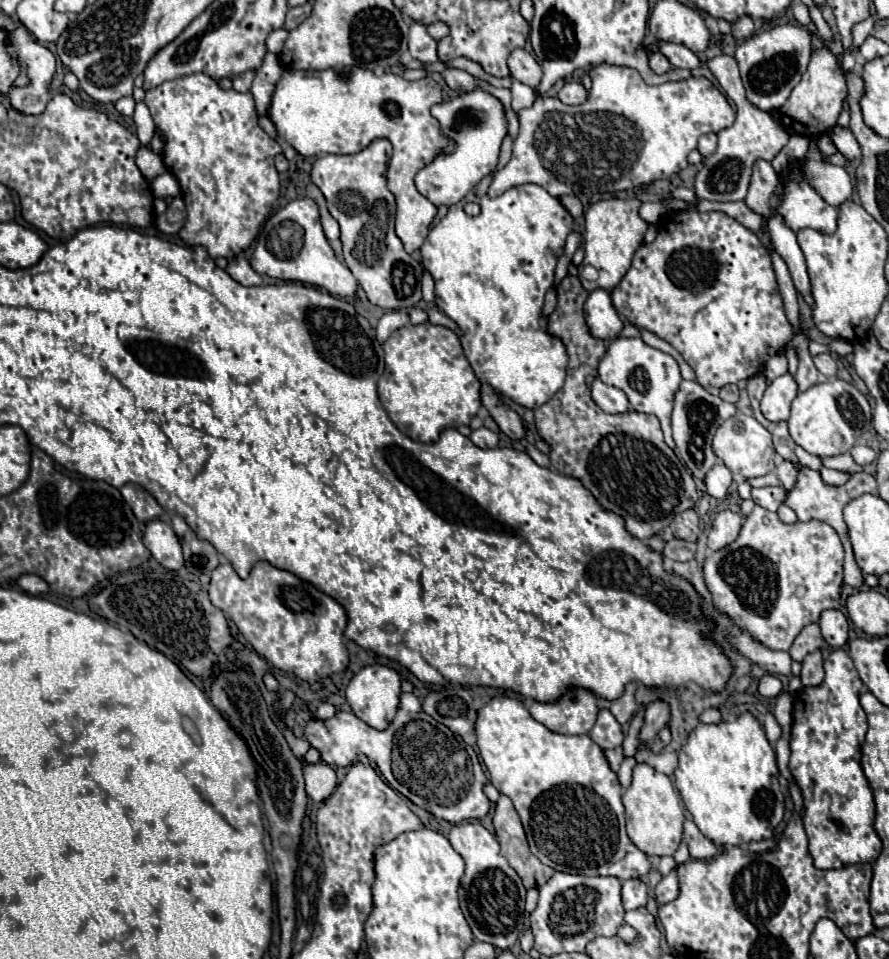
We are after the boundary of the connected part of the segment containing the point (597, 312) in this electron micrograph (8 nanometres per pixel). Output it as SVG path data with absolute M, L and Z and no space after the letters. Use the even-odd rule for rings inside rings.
M596 289L588 295L584 303L584 317L590 327L590 335L596 339L612 341L620 335L624 327L616 309L612 307L608 291L604 289Z

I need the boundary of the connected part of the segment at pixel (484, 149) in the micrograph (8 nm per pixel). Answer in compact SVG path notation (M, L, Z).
M482 89L454 95L454 99L434 105L432 115L440 121L444 135L456 141L456 151L450 155L438 155L430 165L420 169L416 175L416 187L436 207L450 207L462 201L486 175L496 169L500 145L508 133L508 123L504 119L502 103Z

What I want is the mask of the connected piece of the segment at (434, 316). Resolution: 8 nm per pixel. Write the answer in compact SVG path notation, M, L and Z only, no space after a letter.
M428 309L428 315L430 315L430 323L434 323L434 325L442 325L442 327L450 327L450 329L458 329L458 325L452 321L452 319L448 319L440 309Z

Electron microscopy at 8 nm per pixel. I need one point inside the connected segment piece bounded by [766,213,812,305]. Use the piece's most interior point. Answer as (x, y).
(783, 238)

